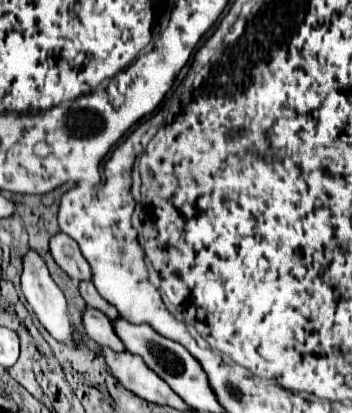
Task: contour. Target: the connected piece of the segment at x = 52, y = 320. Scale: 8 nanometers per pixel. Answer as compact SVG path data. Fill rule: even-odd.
M28 250L24 256L22 256L22 276L20 276L20 286L22 286L22 292L26 296L26 302L32 306L36 318L40 320L40 324L58 340L58 342L64 342L64 344L74 344L72 342L72 326L70 326L70 320L68 320L68 310L66 310L66 298L64 294L58 290L56 282L52 280L50 272L48 272L48 266L44 264L44 258L40 254L36 254L36 250Z

